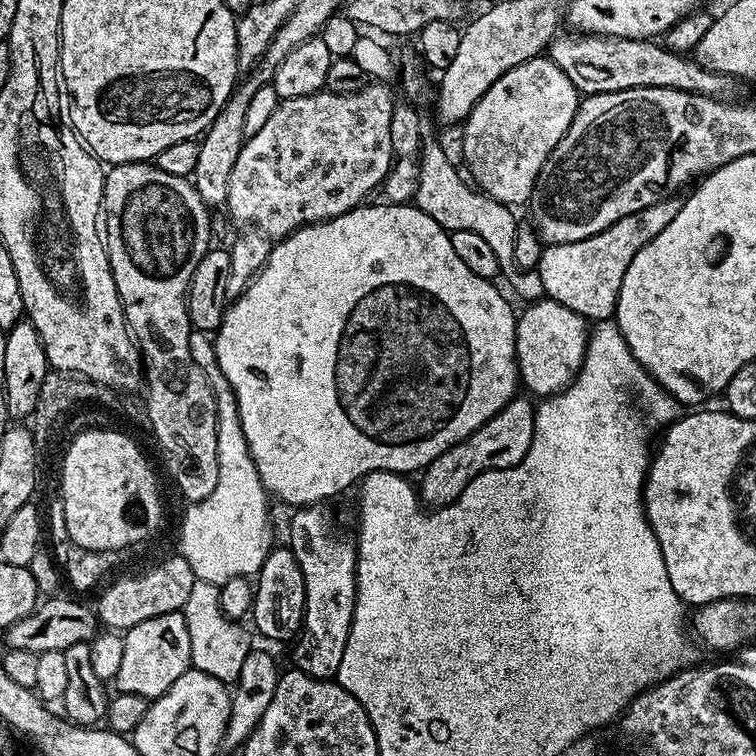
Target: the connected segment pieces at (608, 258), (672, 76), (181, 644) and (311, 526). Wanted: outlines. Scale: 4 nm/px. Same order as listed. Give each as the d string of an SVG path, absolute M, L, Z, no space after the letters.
M680 198L654 202L654 206L638 210L638 214L626 214L626 218L618 218L614 226L590 238L547 245L538 265L544 296L574 310L574 314L583 316L589 322L611 321L616 314L618 294L622 290L626 270L630 270L630 262L634 262L634 254L638 254L642 246L654 242L654 238L658 238L658 234L662 234L662 230L674 222L683 205L684 200Z
M591 34L557 35L550 45L550 58L570 78L576 91L584 96L610 94L614 90L631 88L677 88L683 92L702 94L715 100L736 102L741 99L742 84L730 74L702 67L694 58L672 52L663 43L651 40L631 40L617 36Z
M183 611L158 614L158 618L140 620L138 626L123 633L124 645L120 648L120 665L116 668L116 688L126 694L138 694L149 702L158 699L182 674L192 667L190 635Z
M324 506L297 507L288 524L286 540L294 558L298 558L298 566L302 566L302 578L306 582L304 627L295 641L291 663L299 672L319 680L333 679L338 666L342 666L356 605L356 549L351 539L340 540L336 524L326 509Z

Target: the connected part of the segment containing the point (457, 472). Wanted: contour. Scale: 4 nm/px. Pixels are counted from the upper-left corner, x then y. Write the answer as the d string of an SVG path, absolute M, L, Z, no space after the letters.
M519 399L511 400L501 412L494 414L490 422L486 422L470 438L450 446L446 454L438 454L434 462L430 462L419 473L418 495L421 505L429 509L444 508L452 504L466 490L466 486L478 474L489 472L495 468L509 468L522 458L526 458L526 450L530 450L530 442L534 438L534 422L536 421L536 409L520 408Z

